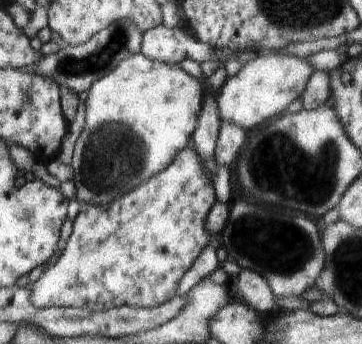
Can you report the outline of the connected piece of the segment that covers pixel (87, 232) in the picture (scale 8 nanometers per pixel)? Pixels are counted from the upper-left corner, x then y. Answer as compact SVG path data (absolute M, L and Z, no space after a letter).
M185 147L170 165L134 187L102 205L81 203L73 221L72 233L64 251L52 267L48 267L36 283L30 284L30 301L37 308L84 307L92 311L112 309L120 305L156 307L176 295L178 283L184 273L212 241L213 234L206 231L206 217L216 200L214 186L195 149Z

